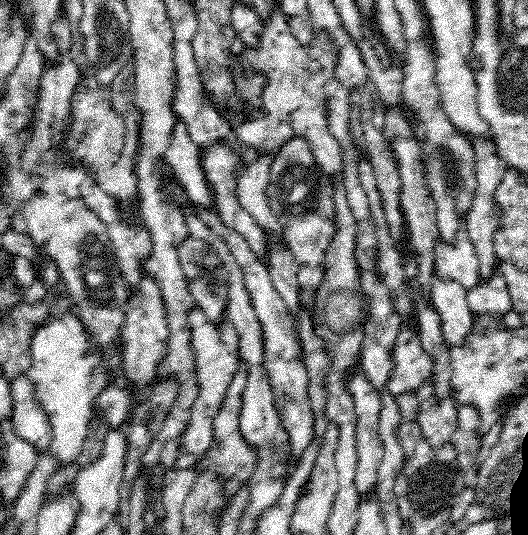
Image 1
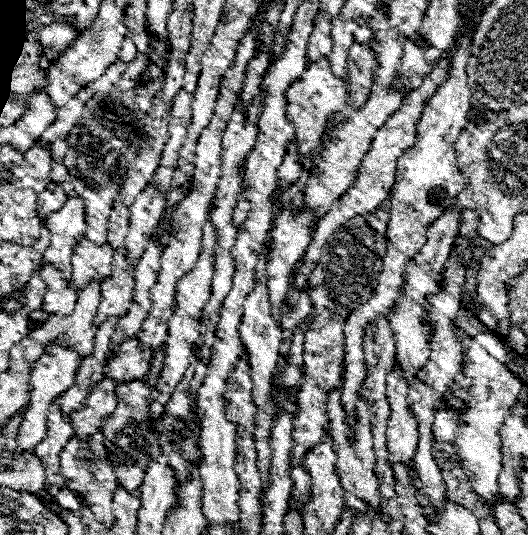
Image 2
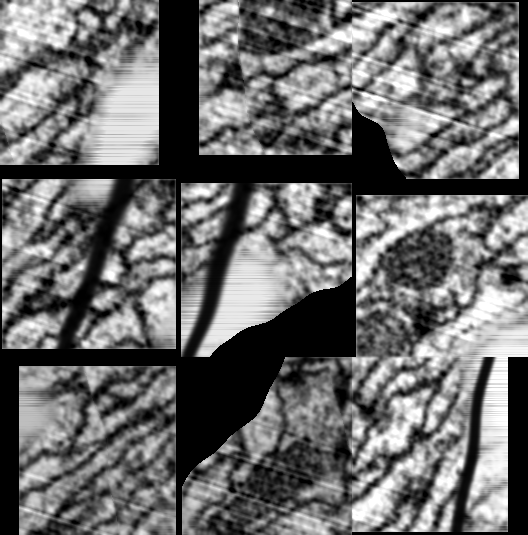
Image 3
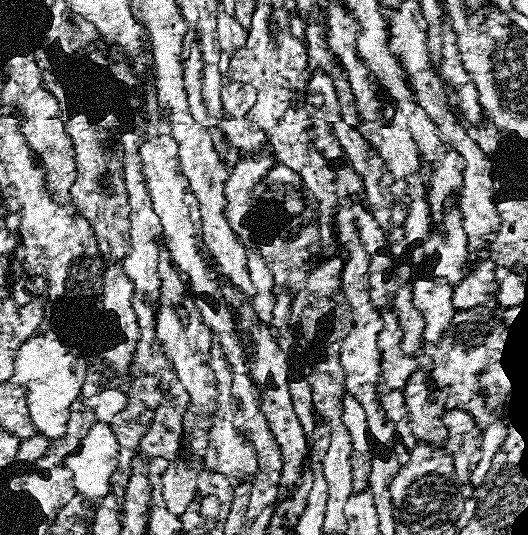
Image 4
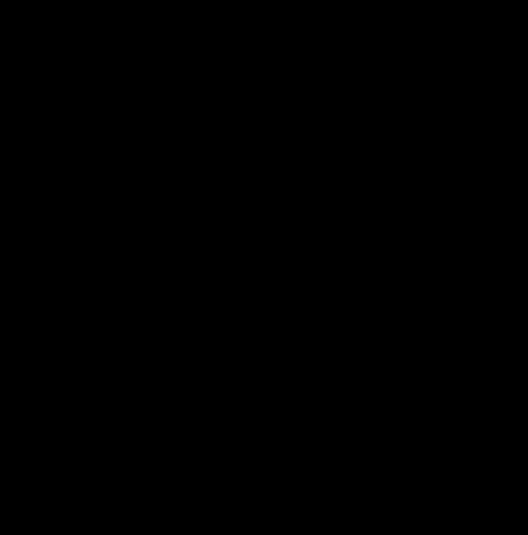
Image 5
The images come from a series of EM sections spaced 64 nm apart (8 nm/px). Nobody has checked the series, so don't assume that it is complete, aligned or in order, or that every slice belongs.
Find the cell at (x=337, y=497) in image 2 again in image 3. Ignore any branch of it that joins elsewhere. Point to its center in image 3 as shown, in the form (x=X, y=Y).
(x=391, y=436)

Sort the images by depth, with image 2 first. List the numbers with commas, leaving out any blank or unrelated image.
2, 3, 1, 4

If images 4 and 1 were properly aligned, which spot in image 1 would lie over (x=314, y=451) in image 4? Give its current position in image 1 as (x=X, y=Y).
(x=323, y=442)

